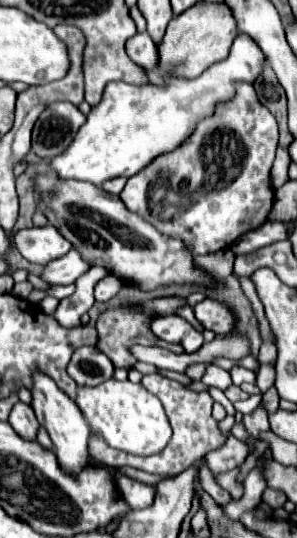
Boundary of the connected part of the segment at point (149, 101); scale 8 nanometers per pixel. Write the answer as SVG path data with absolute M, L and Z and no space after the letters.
M238 34L228 58L210 66L194 80L172 78L166 80L166 86L162 88L154 84L108 84L102 102L92 108L72 144L60 156L54 156L48 162L48 172L56 172L60 180L84 180L96 186L102 186L106 180L118 176L134 176L158 154L178 148L192 134L196 122L214 110L216 102L232 98L234 80L254 82L262 72L264 62L266 60L258 44L250 36Z

